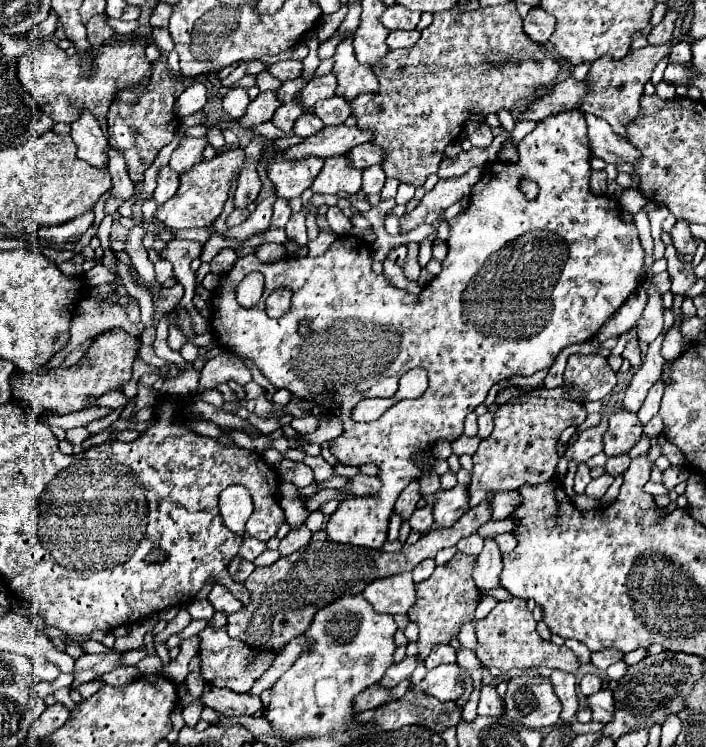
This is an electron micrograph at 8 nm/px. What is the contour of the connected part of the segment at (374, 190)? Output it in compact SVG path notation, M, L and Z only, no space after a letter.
M372 165L372 167L362 169L362 191L366 195L378 195L384 181L386 181L386 175L380 165Z

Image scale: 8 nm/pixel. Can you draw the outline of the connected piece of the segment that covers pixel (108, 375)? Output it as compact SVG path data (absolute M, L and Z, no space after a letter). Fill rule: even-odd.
M122 327L98 333L92 339L90 349L72 367L56 367L48 373L16 373L10 377L12 401L36 405L42 411L56 415L66 415L72 411L82 411L92 407L106 391L122 389L132 377L132 363L138 351L138 341L134 335L124 333Z

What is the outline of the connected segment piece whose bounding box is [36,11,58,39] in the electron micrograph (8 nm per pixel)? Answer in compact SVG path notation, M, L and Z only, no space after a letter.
M52 11L50 13L50 17L44 21L44 23L40 23L36 29L38 29L38 35L40 35L40 39L44 39L44 37L50 37L52 33L54 33L54 29L56 29L56 23L58 23L58 17L56 17L56 13Z

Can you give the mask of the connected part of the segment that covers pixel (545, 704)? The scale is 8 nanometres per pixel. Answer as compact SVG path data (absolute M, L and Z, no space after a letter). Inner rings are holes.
M528 669L524 675L508 681L506 715L524 727L550 727L558 721L562 703L548 677Z

